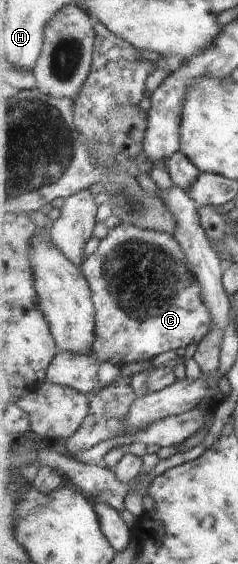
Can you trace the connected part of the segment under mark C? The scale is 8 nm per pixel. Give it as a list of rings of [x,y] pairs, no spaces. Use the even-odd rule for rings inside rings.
[[[127,223],[120,224],[119,228],[111,230],[101,241],[97,250],[88,255],[82,269],[92,283],[93,300],[97,309],[96,341],[87,356],[60,351],[48,370],[48,380],[51,383],[67,385],[92,396],[99,389],[99,368],[105,362],[122,368],[141,360],[155,360],[169,350],[181,354],[190,344],[200,345],[213,330],[213,314],[205,304],[203,284],[196,277],[195,268],[176,234]]]

